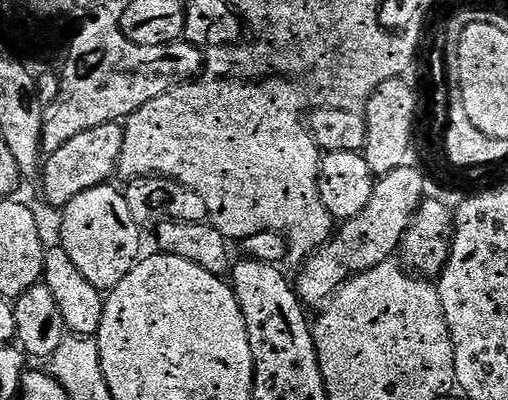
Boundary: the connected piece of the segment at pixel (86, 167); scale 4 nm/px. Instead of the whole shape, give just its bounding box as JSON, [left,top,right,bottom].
[42,122,125,207]

